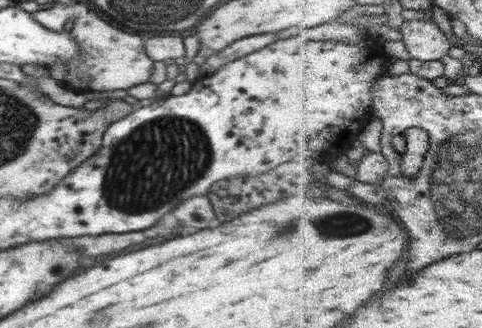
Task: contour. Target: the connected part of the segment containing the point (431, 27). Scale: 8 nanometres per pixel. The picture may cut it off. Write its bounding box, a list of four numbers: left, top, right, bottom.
[401,19,453,61]

